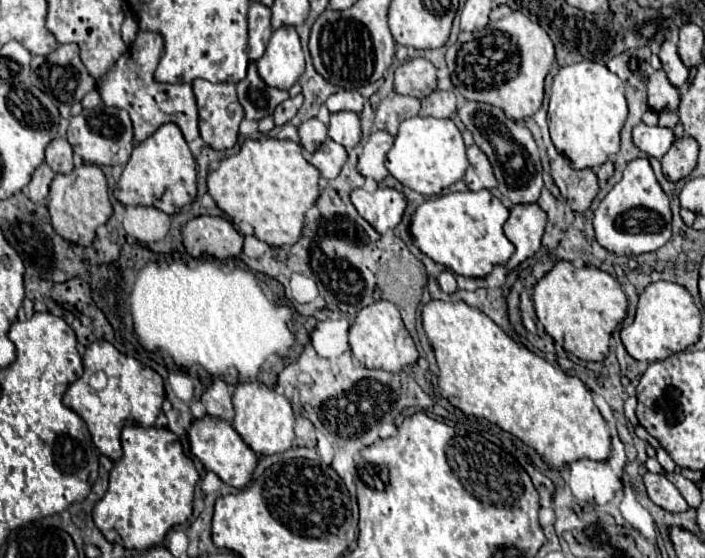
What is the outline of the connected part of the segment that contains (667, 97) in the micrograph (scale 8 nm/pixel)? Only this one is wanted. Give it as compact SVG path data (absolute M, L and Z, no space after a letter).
M657 70L647 80L647 102L655 112L677 112L679 90L669 84L663 70Z

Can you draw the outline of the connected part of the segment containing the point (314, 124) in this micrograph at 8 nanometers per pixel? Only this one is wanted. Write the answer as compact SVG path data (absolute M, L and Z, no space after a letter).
M311 118L299 126L299 138L301 138L301 146L309 154L313 154L321 146L321 142L327 138L327 126L321 120Z

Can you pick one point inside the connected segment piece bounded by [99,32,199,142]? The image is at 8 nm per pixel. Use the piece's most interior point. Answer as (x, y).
(129, 86)

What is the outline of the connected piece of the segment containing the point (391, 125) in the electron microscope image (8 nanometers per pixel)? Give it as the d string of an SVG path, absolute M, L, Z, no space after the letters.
M391 92L387 98L381 100L381 104L377 108L375 126L379 130L385 130L391 136L395 136L397 130L399 130L399 124L405 118L417 116L417 112L419 112L419 100L417 98L413 98L413 96L401 96L401 94Z

